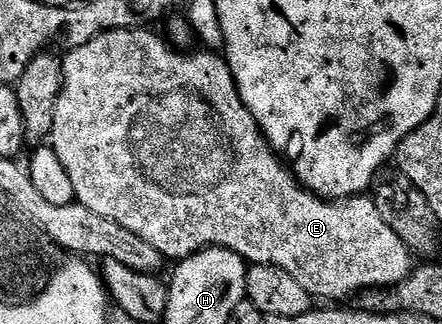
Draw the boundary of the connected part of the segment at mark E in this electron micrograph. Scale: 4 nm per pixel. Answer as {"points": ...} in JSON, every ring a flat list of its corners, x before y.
{"points":[[148,28,103,32,98,38,86,42,86,46,71,49,63,57,64,81,62,94,58,94,58,107,54,110,50,146,54,154,58,154,58,162,64,167,74,186,75,203,86,206,86,210,94,210,94,214,99,214,102,218,110,218,110,222,118,222,118,226,130,230,130,234,138,234,138,238,150,242,150,246,154,246,154,250,158,250,169,261,179,262,204,248,234,250,234,254,238,254,249,265,269,264,286,270,286,274,290,274,290,278,294,278,302,286,302,290,306,290,313,298,320,299,321,296,324,300,344,300,347,296,355,297,369,290,390,288,411,276,414,267,412,249,398,238,398,234,394,234,394,230,390,230,390,226,386,226,382,214,378,214,378,206,374,206,367,195,349,196,343,200,324,200,303,188,290,171,289,165,287,168,276,157,279,155,260,133,248,107,242,102,238,86,234,82,234,74,223,55,212,50,177,50,163,35,155,36,152,32,155,31]]}

